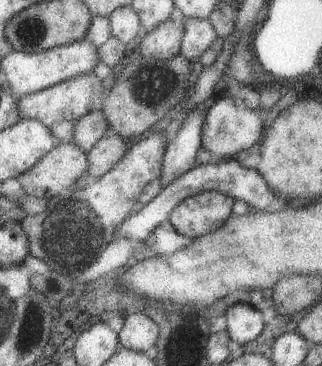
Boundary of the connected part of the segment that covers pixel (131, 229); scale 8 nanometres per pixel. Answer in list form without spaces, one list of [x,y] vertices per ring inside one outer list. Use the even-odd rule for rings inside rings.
[[[225,158],[224,161],[217,165],[210,163],[196,164],[188,172],[176,178],[174,182],[165,186],[140,212],[130,214],[124,222],[121,222],[115,228],[114,239],[122,237],[138,240],[148,239],[155,226],[168,219],[170,212],[175,206],[178,206],[179,202],[202,191],[218,191],[227,194],[235,201],[244,201],[248,206],[252,206],[256,210],[266,210],[272,204],[272,200],[274,200],[273,190],[268,190],[265,178],[256,169],[244,168],[236,158]]]

